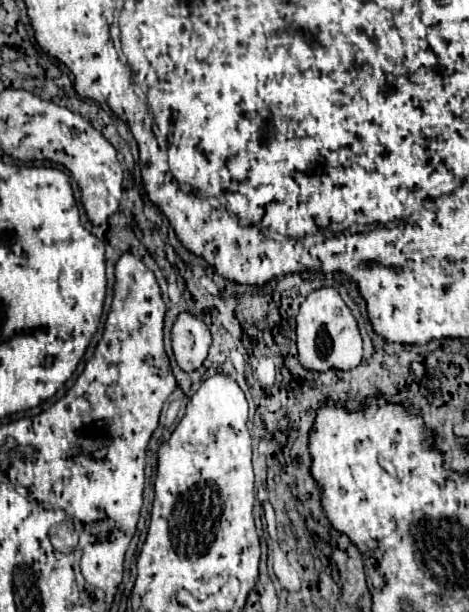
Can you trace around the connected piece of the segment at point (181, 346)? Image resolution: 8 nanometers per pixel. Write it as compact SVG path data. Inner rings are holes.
M180 313L170 331L172 351L178 367L186 373L196 371L204 359L208 357L208 349L212 345L210 329L202 319L194 313Z

